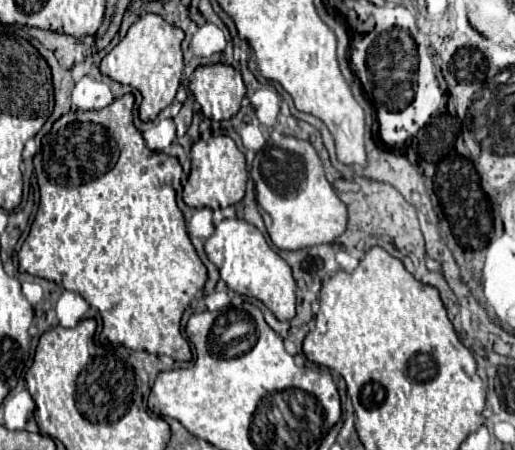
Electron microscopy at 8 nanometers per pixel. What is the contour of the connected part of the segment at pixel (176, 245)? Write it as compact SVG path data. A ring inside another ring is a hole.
M125 94L103 110L93 110L93 112L77 110L77 112L63 114L59 120L55 120L53 128L45 134L43 148L39 154L35 154L35 174L37 174L37 182L39 182L39 190L41 190L41 200L39 200L37 216L31 224L31 232L17 254L19 270L29 272L39 278L45 278L45 280L51 280L55 284L61 284L65 290L81 294L89 302L89 306L99 310L99 314L103 318L103 336L109 342L121 344L131 350L147 350L157 356L171 356L173 360L191 360L189 344L181 336L181 316L183 316L183 310L189 306L189 302L203 288L203 284L207 280L207 268L199 260L199 256L185 232L183 214L177 208L176 192L172 186L172 181L177 179L171 177L171 172L180 172L183 171L183 168L177 158L147 148L141 132L133 126L133 104L135 104L133 94Z

